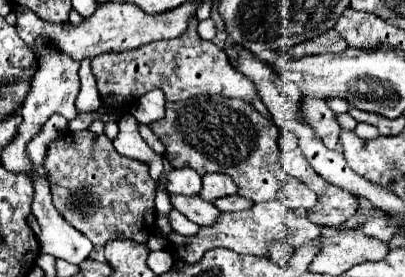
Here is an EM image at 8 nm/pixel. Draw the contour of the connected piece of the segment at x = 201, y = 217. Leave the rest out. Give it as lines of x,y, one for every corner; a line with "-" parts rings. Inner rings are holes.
172,196
172,206
180,210
186,218
196,222
198,226
212,226
218,222
220,212
212,202
202,200
200,196

